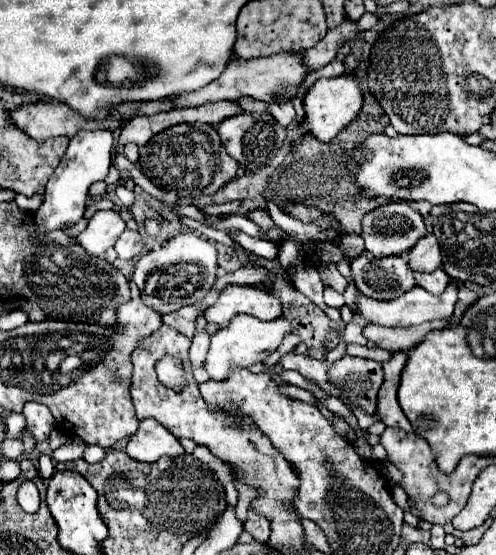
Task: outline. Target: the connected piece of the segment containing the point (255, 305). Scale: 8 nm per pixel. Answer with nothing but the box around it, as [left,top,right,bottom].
[204,284,282,326]

